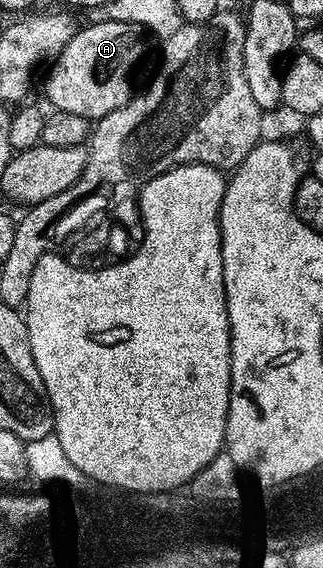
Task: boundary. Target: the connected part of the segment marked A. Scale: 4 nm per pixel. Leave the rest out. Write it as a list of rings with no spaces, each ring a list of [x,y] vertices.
[[[99,19],[98,24],[90,24],[87,28],[79,27],[68,46],[49,65],[50,77],[46,80],[46,96],[50,99],[50,108],[80,114],[80,118],[88,118],[91,122],[103,120],[112,110],[120,110],[135,95],[134,71],[142,60],[143,33],[128,22]]]

